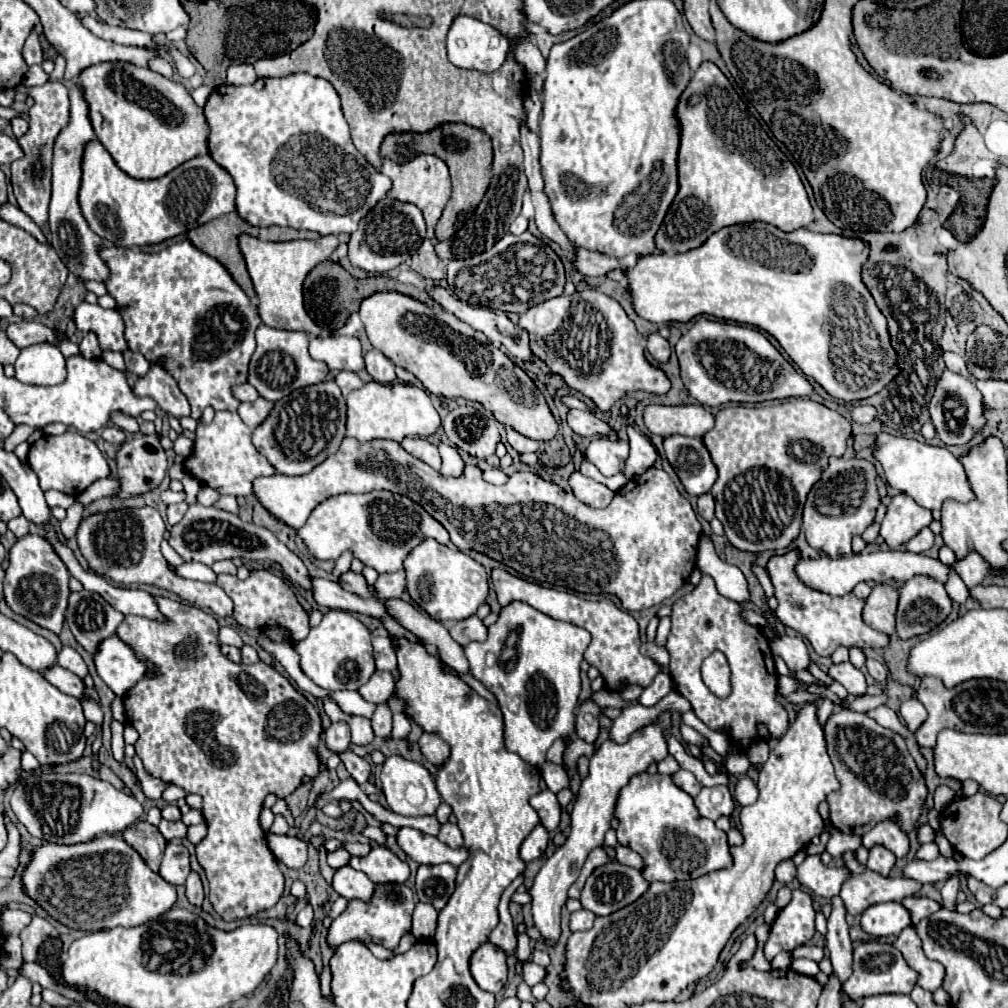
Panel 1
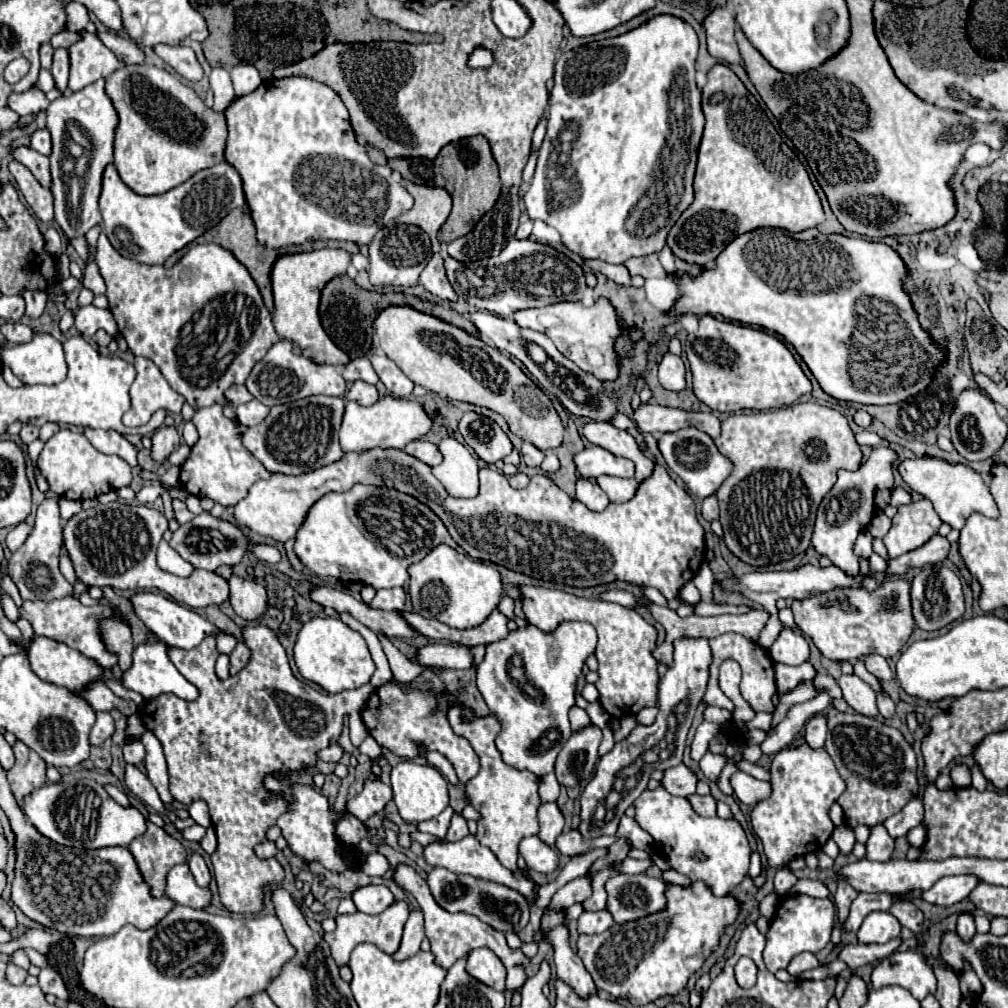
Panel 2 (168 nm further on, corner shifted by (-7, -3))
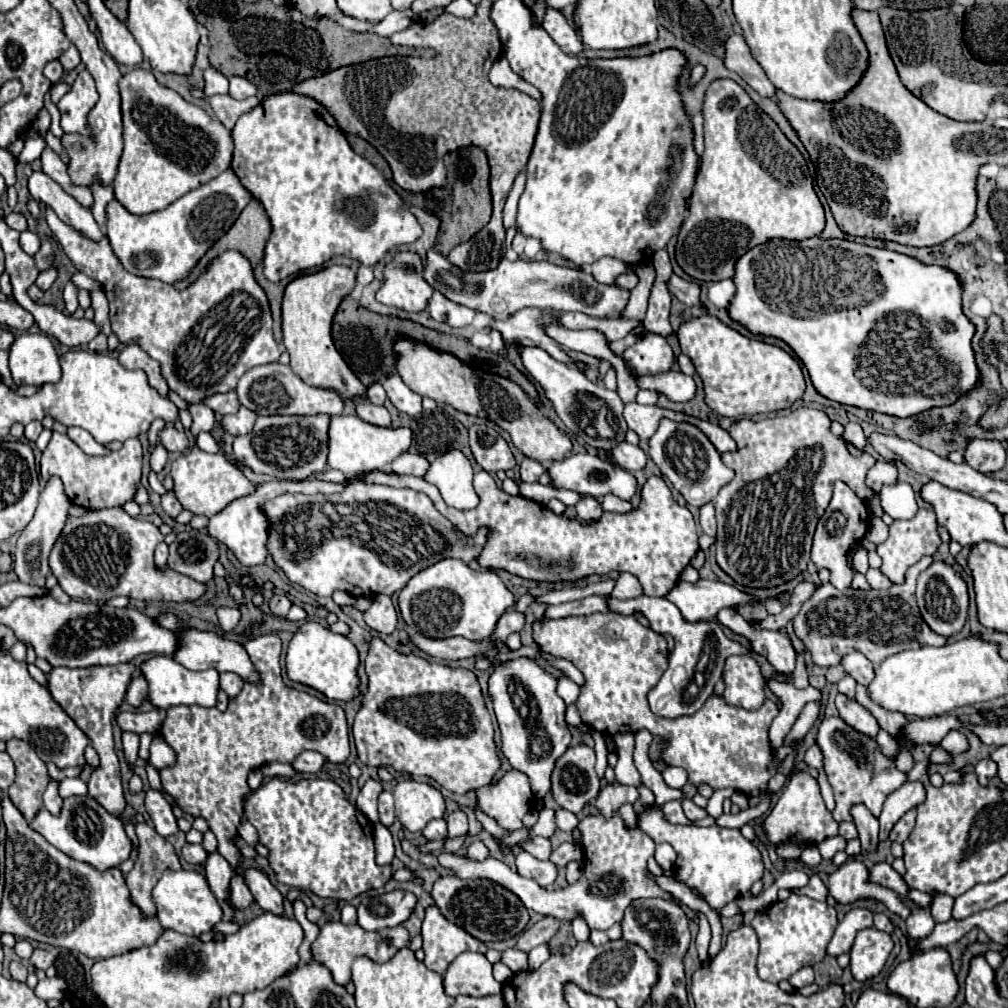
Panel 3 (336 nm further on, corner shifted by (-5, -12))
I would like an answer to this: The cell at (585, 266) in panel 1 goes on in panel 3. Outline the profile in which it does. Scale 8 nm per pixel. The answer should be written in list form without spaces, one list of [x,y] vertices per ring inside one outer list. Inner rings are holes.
[[[672,274],[668,280],[668,290],[672,296],[676,296],[686,306],[700,306],[700,288],[694,282],[686,282],[680,276]]]

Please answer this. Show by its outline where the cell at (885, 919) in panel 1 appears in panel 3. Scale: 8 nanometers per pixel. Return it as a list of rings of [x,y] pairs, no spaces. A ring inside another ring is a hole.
[[[864,928],[856,934],[854,946],[850,950],[850,972],[856,980],[866,982],[880,974],[886,958],[890,956],[894,948],[894,942],[890,934],[876,930],[876,928]]]

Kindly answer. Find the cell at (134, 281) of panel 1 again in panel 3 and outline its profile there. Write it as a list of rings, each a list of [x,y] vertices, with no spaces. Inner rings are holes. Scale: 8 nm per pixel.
[[[52,208],[46,210],[46,222],[56,240],[60,242],[60,246],[64,248],[70,262],[80,272],[102,284],[102,290],[110,304],[112,332],[118,336],[120,344],[136,342],[150,358],[158,360],[168,388],[176,392],[186,404],[202,404],[206,398],[214,394],[230,392],[236,388],[242,374],[246,374],[250,368],[260,364],[270,364],[280,358],[280,348],[272,336],[272,316],[270,316],[268,298],[262,292],[262,288],[256,284],[250,262],[240,252],[228,250],[216,256],[196,278],[194,284],[190,284],[184,290],[176,290],[174,286],[162,280],[142,278],[126,272],[120,260],[114,256],[108,238],[92,240],[84,236],[82,232],[64,224],[54,214]]]

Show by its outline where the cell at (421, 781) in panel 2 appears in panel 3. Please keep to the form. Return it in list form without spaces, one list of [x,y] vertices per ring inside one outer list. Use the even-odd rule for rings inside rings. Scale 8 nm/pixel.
[[[402,780],[394,786],[392,796],[396,800],[396,816],[410,832],[422,832],[430,820],[444,816],[444,796],[428,782]]]

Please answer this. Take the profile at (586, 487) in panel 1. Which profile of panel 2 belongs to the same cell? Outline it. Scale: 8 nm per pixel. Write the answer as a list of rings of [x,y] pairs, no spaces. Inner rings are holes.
[[[578,479],[576,499],[592,511],[604,511],[610,503],[608,495],[600,489],[600,485],[596,481],[590,481],[590,479]]]

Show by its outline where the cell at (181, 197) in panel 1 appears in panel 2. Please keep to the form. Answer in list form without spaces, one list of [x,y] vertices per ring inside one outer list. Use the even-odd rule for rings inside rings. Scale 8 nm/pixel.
[[[218,163],[210,169],[198,171],[186,183],[174,187],[164,195],[136,195],[128,189],[116,167],[108,165],[104,171],[100,211],[104,217],[104,233],[108,235],[112,247],[126,259],[148,265],[164,265],[164,261],[200,237],[204,231],[212,229],[220,219],[224,219],[232,209],[246,203],[240,173],[230,163]],[[216,199],[218,199],[218,219],[216,219]]]

